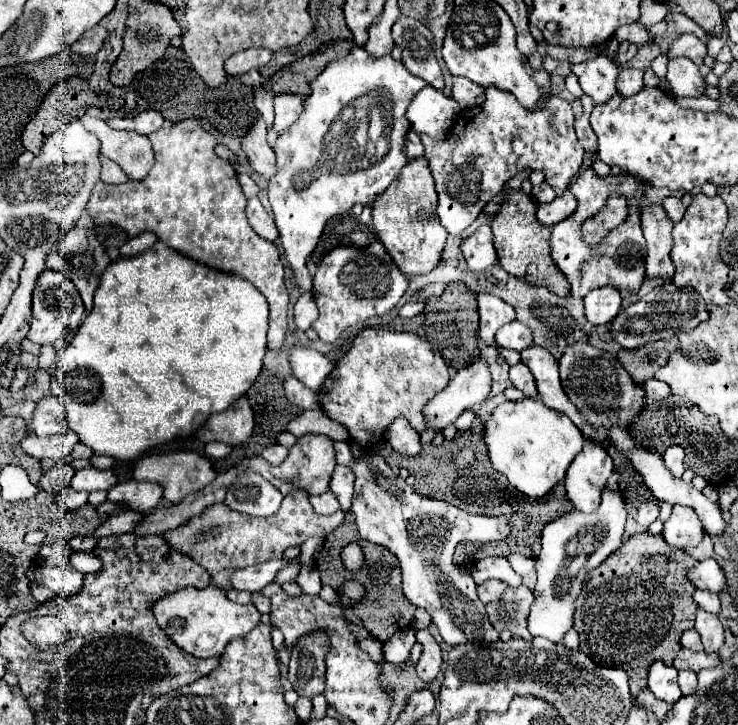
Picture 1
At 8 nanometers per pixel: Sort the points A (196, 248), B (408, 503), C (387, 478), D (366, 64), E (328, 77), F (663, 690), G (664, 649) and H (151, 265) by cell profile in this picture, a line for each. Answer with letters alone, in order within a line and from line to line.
A
B C
D E
F
G
H

